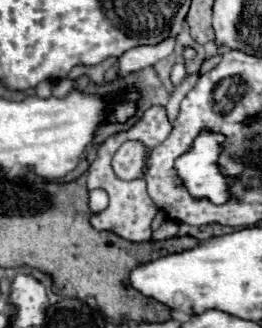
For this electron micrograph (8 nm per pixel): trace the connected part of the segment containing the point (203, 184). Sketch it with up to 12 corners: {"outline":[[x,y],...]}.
{"outline":[[203,132],[175,168],[195,198],[223,204],[231,180],[217,170],[223,136]]}

